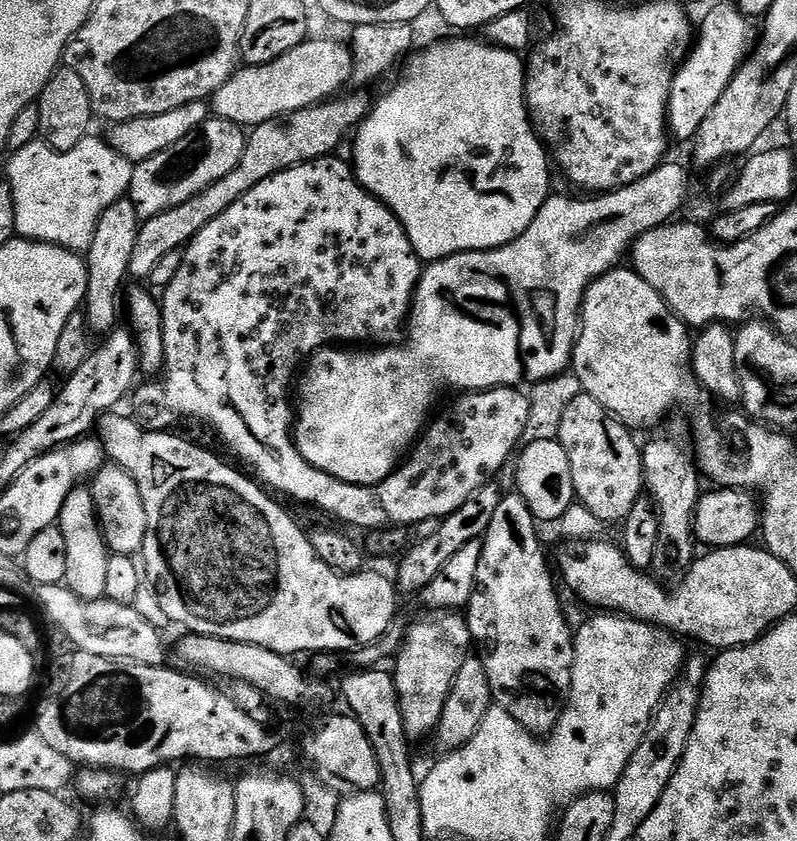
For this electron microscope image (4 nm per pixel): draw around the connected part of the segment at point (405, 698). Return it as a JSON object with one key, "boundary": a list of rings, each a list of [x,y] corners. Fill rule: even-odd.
{"boundary":[[[432,610],[412,628],[396,656],[396,689],[402,710],[402,722],[409,737],[431,737],[442,718],[446,694],[454,686],[458,669],[474,652],[474,641],[467,619],[456,610]]]}

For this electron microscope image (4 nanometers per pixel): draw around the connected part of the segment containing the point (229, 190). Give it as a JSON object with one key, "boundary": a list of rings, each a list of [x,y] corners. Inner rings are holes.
{"boundary":[[[352,90],[349,96],[341,95],[331,102],[313,104],[311,108],[303,108],[255,125],[247,133],[248,141],[242,154],[242,162],[238,162],[238,166],[234,166],[234,170],[230,170],[226,178],[218,178],[218,182],[206,186],[189,201],[174,206],[165,213],[155,214],[141,223],[138,238],[134,238],[134,250],[130,253],[129,277],[136,282],[147,281],[154,266],[158,266],[158,262],[162,262],[166,254],[174,254],[187,248],[197,234],[206,230],[210,222],[214,222],[214,218],[226,214],[226,210],[230,210],[230,206],[234,206],[234,202],[238,202],[242,194],[250,194],[250,190],[254,190],[258,182],[266,182],[266,178],[299,164],[333,155],[337,151],[335,148],[348,135],[349,139],[371,112],[374,100],[368,94],[364,90]]]}

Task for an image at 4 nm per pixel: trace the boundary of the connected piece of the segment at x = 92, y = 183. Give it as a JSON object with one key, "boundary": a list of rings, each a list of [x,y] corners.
{"boundary":[[[89,134],[74,150],[56,152],[51,146],[37,142],[30,146],[22,146],[22,150],[11,153],[7,157],[8,176],[6,183],[12,187],[14,194],[14,222],[16,236],[26,240],[41,240],[47,244],[57,244],[72,252],[87,253],[94,242],[94,230],[98,230],[98,222],[114,202],[125,199],[129,195],[133,163],[122,158],[108,144],[107,139]]]}

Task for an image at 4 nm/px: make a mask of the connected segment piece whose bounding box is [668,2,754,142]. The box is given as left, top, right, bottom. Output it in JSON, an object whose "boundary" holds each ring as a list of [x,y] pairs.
{"boundary":[[[735,3],[716,4],[704,16],[704,21],[699,21],[698,35],[687,56],[676,69],[676,76],[672,79],[670,86],[670,98],[668,99],[668,131],[671,139],[685,140],[691,142],[696,139],[698,126],[702,126],[702,121],[710,115],[710,110],[714,110],[714,105],[718,103],[718,98],[726,94],[726,86],[734,78],[734,74],[739,70],[740,65],[744,63],[750,49],[754,44],[754,28],[752,32],[753,21],[746,17],[736,8]]]}

